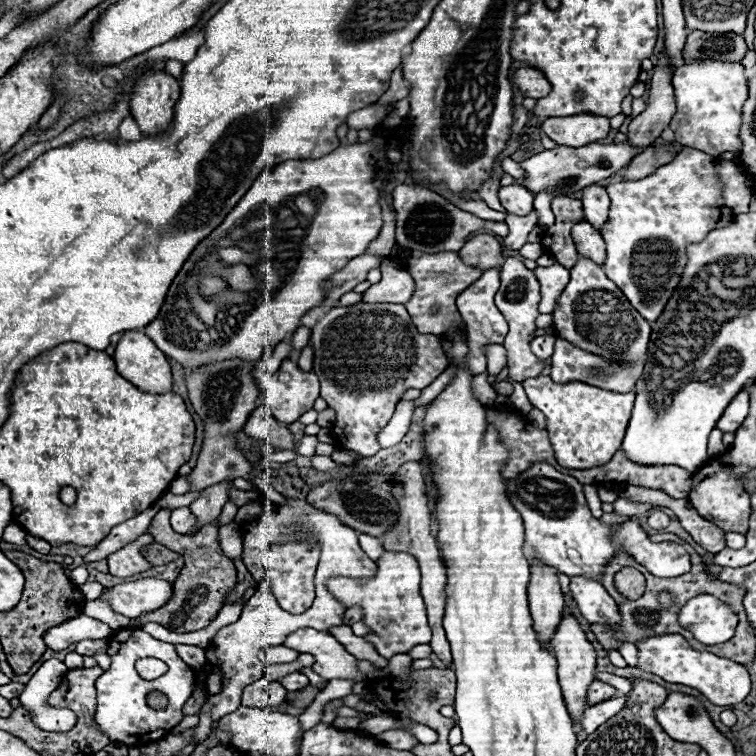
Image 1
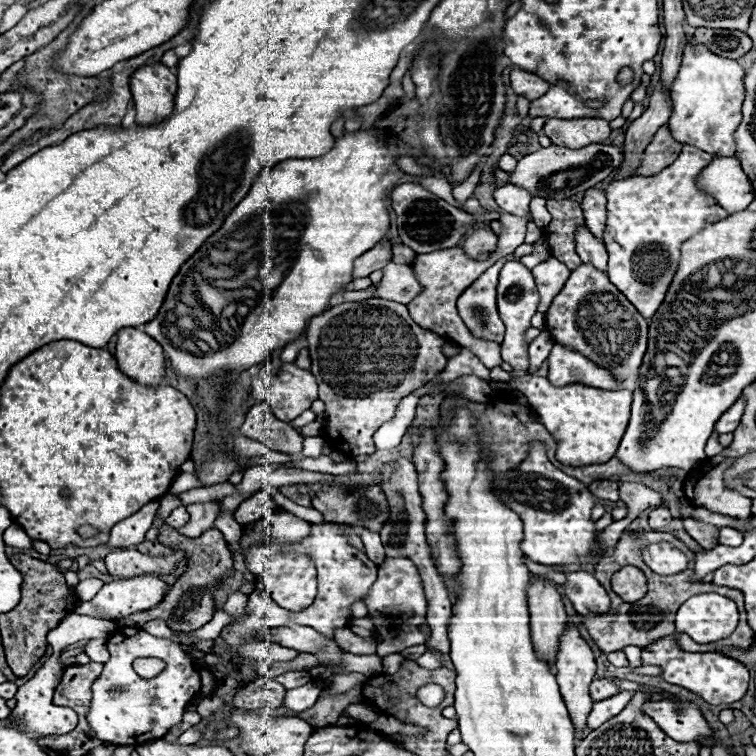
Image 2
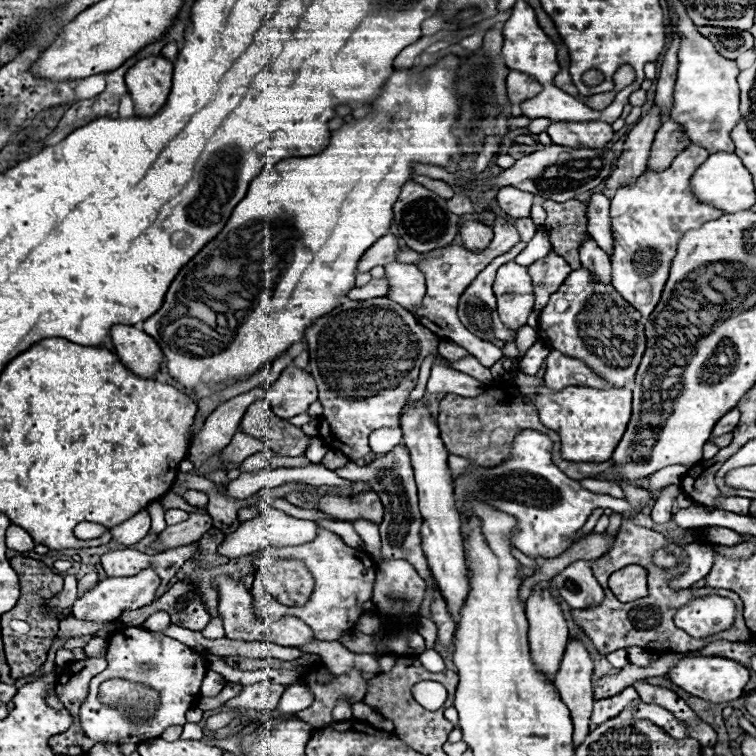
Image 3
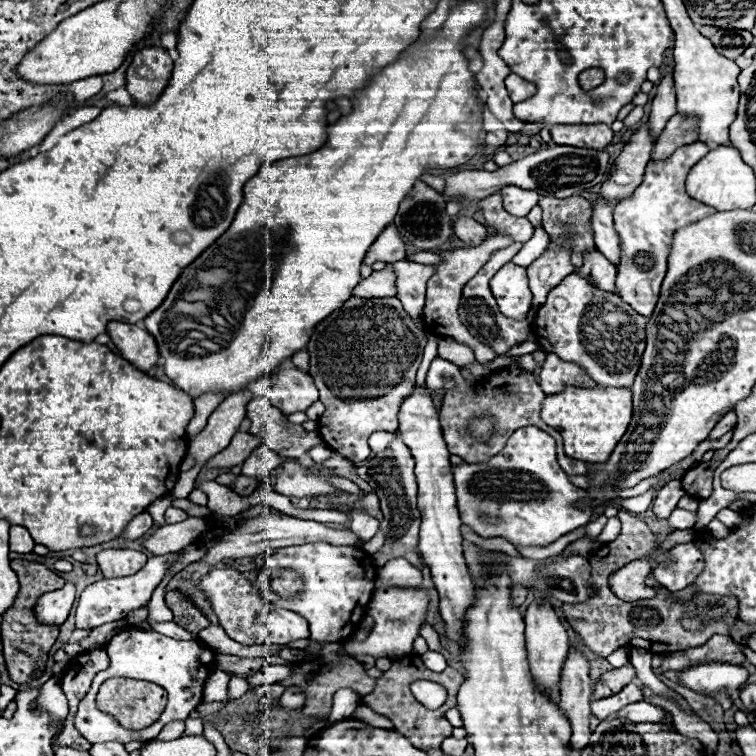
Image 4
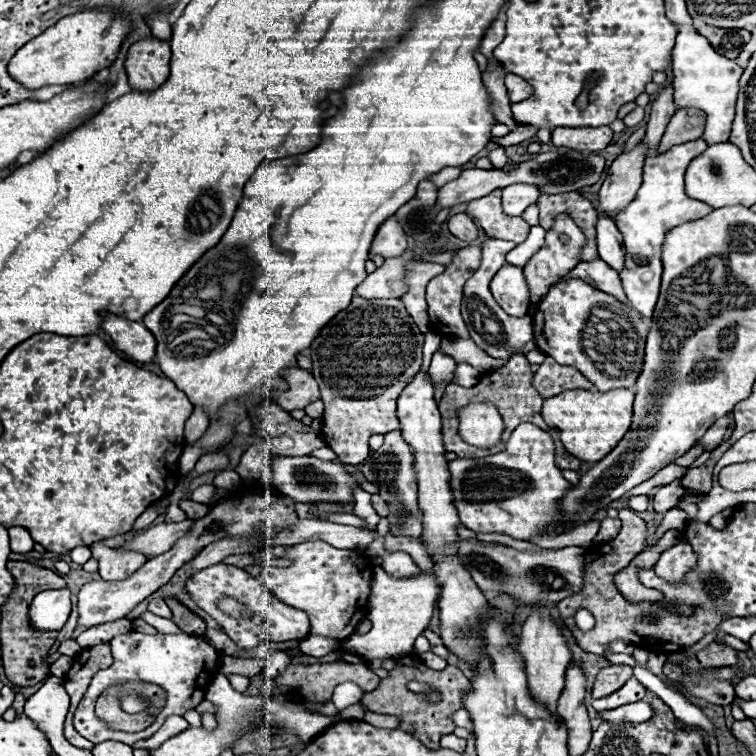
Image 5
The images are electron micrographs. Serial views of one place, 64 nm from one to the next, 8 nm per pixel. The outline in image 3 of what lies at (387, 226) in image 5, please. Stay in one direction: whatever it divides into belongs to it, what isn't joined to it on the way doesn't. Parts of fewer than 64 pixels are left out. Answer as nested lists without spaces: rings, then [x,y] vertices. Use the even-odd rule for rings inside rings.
[[[392,232],[384,234],[378,242],[372,244],[372,248],[366,250],[366,254],[362,256],[362,260],[358,262],[358,272],[372,270],[374,266],[386,266],[386,264],[394,262],[398,250],[400,250],[398,238]]]

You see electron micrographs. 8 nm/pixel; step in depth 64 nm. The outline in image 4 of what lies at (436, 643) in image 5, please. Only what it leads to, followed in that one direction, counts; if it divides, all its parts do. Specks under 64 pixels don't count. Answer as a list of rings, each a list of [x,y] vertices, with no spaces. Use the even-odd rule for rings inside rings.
[[[425,622],[422,625],[419,635],[426,640],[429,650],[436,652],[442,650],[441,636],[430,623]]]

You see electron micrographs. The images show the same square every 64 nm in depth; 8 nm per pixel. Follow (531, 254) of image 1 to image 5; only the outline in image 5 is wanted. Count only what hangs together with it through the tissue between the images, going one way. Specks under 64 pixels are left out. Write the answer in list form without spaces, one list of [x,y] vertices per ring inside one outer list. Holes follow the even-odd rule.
[[[486,238],[480,246],[482,246],[482,262],[480,262],[480,268],[474,272],[474,276],[464,286],[462,318],[470,330],[470,338],[482,350],[486,350],[492,358],[508,360],[532,340],[532,318],[528,318],[528,316],[514,318],[514,316],[508,316],[506,312],[502,312],[502,308],[494,302],[494,298],[488,290],[488,284],[490,284],[494,272],[498,272],[498,268],[502,268],[506,264],[506,254],[516,244],[508,242],[508,240],[498,240],[498,238]]]

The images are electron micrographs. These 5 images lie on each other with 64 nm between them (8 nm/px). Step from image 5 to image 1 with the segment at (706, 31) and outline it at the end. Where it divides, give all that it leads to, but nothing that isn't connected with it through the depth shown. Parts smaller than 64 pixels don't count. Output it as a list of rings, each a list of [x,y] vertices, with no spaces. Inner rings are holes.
[[[694,30],[684,48],[684,60],[694,60],[698,56],[710,56],[714,60],[740,62],[748,52],[742,34],[734,32],[702,32]]]

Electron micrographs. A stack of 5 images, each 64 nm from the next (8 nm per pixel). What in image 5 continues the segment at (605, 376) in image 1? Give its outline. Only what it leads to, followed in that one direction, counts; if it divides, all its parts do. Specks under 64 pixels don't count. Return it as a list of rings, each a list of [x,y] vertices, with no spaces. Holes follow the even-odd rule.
[[[546,358],[534,372],[534,388],[540,392],[542,398],[550,398],[574,388],[590,390],[592,382],[586,380],[576,368],[562,366],[552,358]]]

